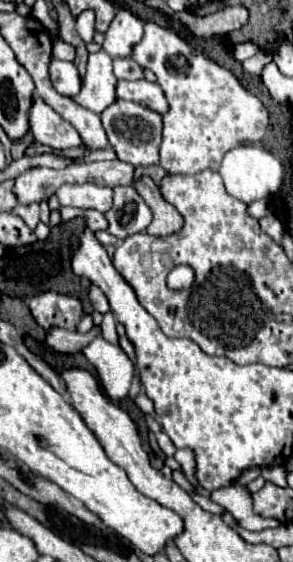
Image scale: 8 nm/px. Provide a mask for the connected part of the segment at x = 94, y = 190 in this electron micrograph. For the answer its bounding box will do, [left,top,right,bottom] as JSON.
[57,184,113,212]

